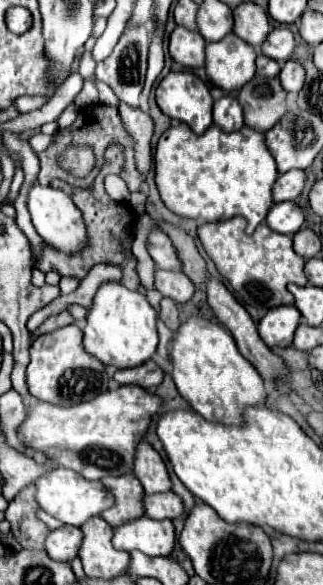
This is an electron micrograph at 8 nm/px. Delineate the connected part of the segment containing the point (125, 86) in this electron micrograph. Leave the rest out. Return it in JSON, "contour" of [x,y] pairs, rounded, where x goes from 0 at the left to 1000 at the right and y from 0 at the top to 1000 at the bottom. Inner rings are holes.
{"contour":[[[430,41],[430,44],[393,44],[381,62],[368,65],[362,79],[350,82],[344,96],[325,99],[319,106],[300,109],[294,130],[307,137],[319,137],[325,144],[344,147],[344,154],[362,161],[368,171],[393,174],[399,181],[430,181],[430,161],[443,154],[443,140],[449,140],[449,123],[455,123],[455,89],[461,89],[461,51]]]}

